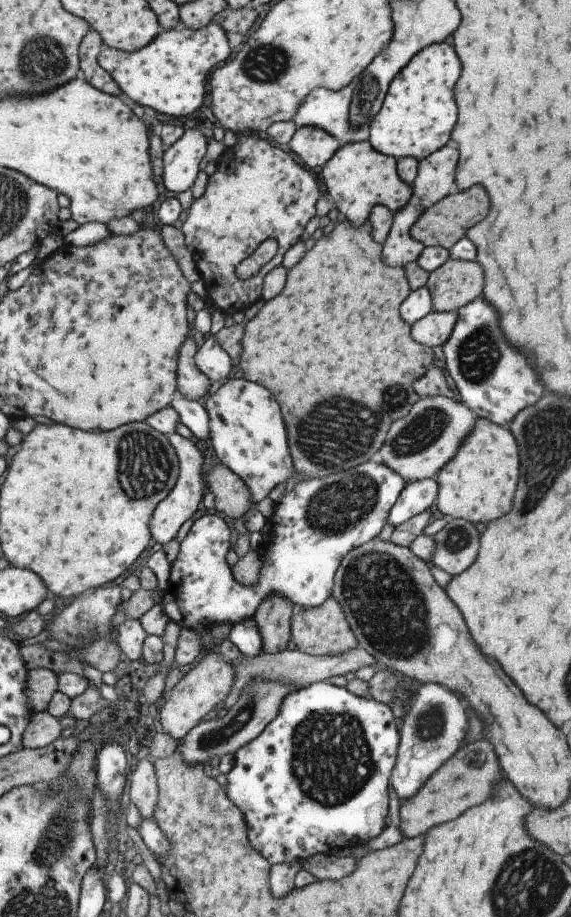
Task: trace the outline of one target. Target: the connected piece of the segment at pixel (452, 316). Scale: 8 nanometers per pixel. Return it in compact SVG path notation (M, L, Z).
M430 311L412 326L412 338L438 351L450 338L457 321L457 311Z

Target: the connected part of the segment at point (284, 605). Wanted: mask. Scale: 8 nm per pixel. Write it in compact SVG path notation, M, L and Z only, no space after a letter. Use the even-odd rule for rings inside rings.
M280 593L260 603L253 617L261 634L264 653L276 655L286 650L291 640L291 618L296 609L293 602Z

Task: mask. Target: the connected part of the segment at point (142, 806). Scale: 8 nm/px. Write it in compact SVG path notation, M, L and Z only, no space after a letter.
M150 758L139 760L130 777L130 800L140 811L142 818L153 818L159 795L154 761Z

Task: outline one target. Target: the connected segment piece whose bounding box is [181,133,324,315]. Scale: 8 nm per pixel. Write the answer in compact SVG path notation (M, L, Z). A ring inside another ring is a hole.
M236 133L236 138L236 143L226 148L223 155L216 160L217 169L208 177L203 196L193 202L181 220L186 246L201 274L201 291L213 307L228 315L238 311L250 313L262 302L264 277L280 266L287 250L301 240L300 236L304 234L306 224L316 215L316 202L324 196L314 176L288 151L276 147L258 135ZM267 238L275 238L278 243L275 256L252 277L246 280L238 278L236 266L248 258Z

